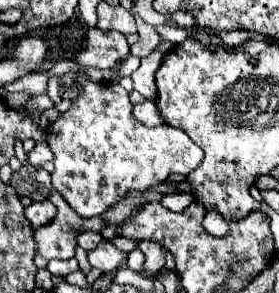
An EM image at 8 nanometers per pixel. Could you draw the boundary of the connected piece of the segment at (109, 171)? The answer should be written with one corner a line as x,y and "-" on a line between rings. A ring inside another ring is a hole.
80,80
84,94
74,100
74,106
64,112
54,124
46,128
46,142
54,152
52,184
70,204
74,212
84,218
100,216
122,200
130,190
148,190
164,182
170,174
190,174
202,160
202,150
180,130
172,126
144,126
132,116
128,92
116,82
88,82

